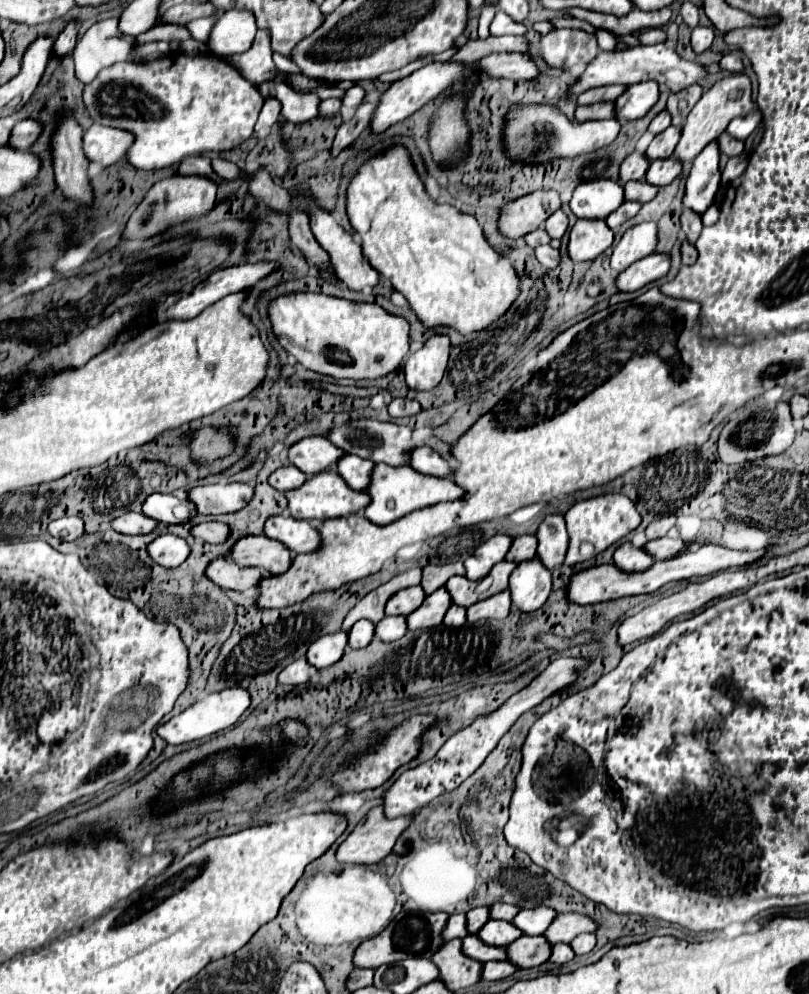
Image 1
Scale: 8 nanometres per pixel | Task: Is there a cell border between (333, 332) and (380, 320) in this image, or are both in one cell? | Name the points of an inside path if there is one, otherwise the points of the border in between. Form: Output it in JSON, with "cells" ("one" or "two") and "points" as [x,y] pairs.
{"cells":"one","points":[[358,329]]}

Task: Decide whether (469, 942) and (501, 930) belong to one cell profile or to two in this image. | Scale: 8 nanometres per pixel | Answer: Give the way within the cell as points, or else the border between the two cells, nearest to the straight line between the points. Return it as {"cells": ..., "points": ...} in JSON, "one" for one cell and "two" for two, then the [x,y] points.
{"cells":"two","points":[[478,934],[478,937],[481,937],[482,941],[485,941],[488,945],[507,948]]}

